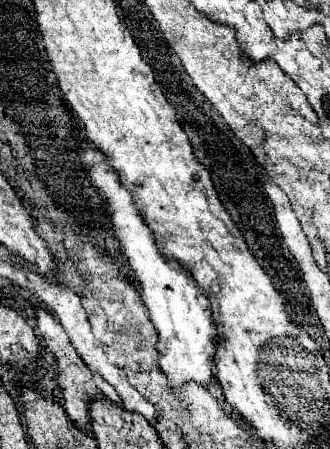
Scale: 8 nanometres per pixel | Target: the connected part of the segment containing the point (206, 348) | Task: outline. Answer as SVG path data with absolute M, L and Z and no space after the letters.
M85 146L81 150L81 162L89 168L89 178L93 186L105 196L107 210L113 218L115 234L119 236L125 256L129 258L129 266L135 274L135 278L141 282L141 294L143 302L149 308L151 322L159 332L159 364L161 370L167 374L167 382L173 390L179 390L181 386L195 382L203 388L211 388L211 382L215 382L215 350L219 344L219 332L213 322L211 302L203 294L203 290L197 286L197 282L179 266L175 260L167 260L159 254L155 246L155 238L151 230L141 220L139 212L133 206L131 194L119 184L119 178L111 166L107 166L105 158L93 148Z

